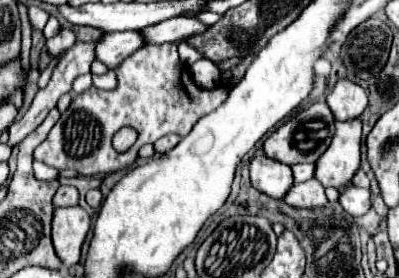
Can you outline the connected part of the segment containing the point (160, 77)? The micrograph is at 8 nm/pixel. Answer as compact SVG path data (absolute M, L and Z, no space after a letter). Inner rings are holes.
M176 43L144 45L116 67L116 89L100 91L90 87L88 91L76 95L68 111L36 147L34 159L54 169L74 169L84 177L106 175L134 165L138 159L138 149L146 143L154 143L168 133L176 133L180 137L188 135L198 119L222 105L228 87L218 85L202 91L198 85L194 85L188 69L178 57L176 47ZM96 125L100 127L100 133L96 133ZM126 125L138 131L138 141L128 151L118 153L112 147L112 135Z

